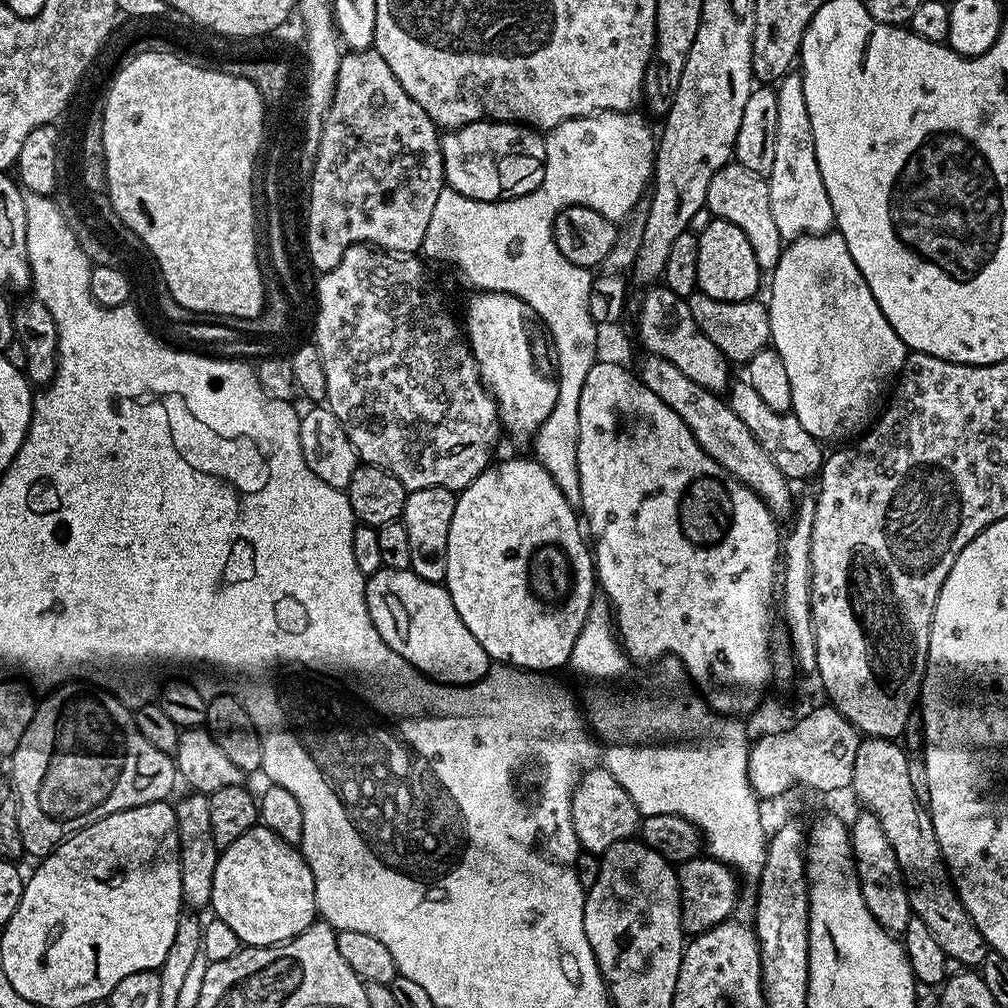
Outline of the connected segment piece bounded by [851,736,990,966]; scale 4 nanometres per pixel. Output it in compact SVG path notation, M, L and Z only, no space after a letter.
M877 736L861 739L858 758L854 758L851 791L856 792L857 798L864 803L861 805L872 812L878 822L882 822L882 830L886 830L886 838L890 846L894 846L898 866L908 888L912 915L926 922L930 934L934 934L949 961L956 963L957 960L960 966L979 966L990 951L988 943L982 938L978 926L974 926L966 906L962 906L960 895L952 885L944 855L934 834L932 815L927 807L918 802L914 785L910 783L908 758L909 753L896 740L883 740Z

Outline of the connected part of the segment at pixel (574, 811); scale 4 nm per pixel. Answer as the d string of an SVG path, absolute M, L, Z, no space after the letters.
M604 766L592 768L581 776L579 784L572 792L570 816L581 849L597 854L602 854L618 842L633 839L642 823L638 806L634 806L634 798L626 794L618 778L614 778Z

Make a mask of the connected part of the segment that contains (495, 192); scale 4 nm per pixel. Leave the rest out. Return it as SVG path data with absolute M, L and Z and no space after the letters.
M480 120L443 133L440 141L447 187L475 200L512 200L530 194L542 182L545 137L519 122Z

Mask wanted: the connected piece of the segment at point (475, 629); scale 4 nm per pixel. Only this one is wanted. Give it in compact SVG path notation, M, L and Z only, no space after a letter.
M534 458L504 460L501 464L493 463L485 472L478 474L478 478L470 482L470 486L466 486L457 495L454 518L450 522L450 542L446 554L444 584L454 602L454 610L458 610L462 622L466 622L466 630L470 630L474 638L478 638L482 650L486 650L489 661L499 662L501 665L513 668L523 668L529 672L548 674L553 671L551 668L560 668L564 663L572 660L572 651L582 634L582 626L588 620L588 611L598 592L594 552L582 531L577 509L564 497L562 490L554 486L554 478L550 478L550 474L546 474L546 470Z

